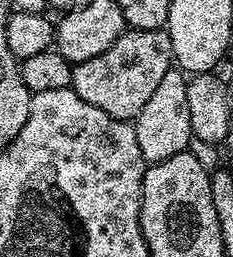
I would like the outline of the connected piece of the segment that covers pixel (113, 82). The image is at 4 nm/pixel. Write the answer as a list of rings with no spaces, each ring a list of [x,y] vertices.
[[[129,28],[102,55],[94,59],[77,61],[72,66],[72,83],[70,88],[90,107],[106,111],[119,121],[131,122],[146,107],[150,95],[154,95],[158,82],[165,77],[166,71],[173,68],[171,39],[164,29]]]

